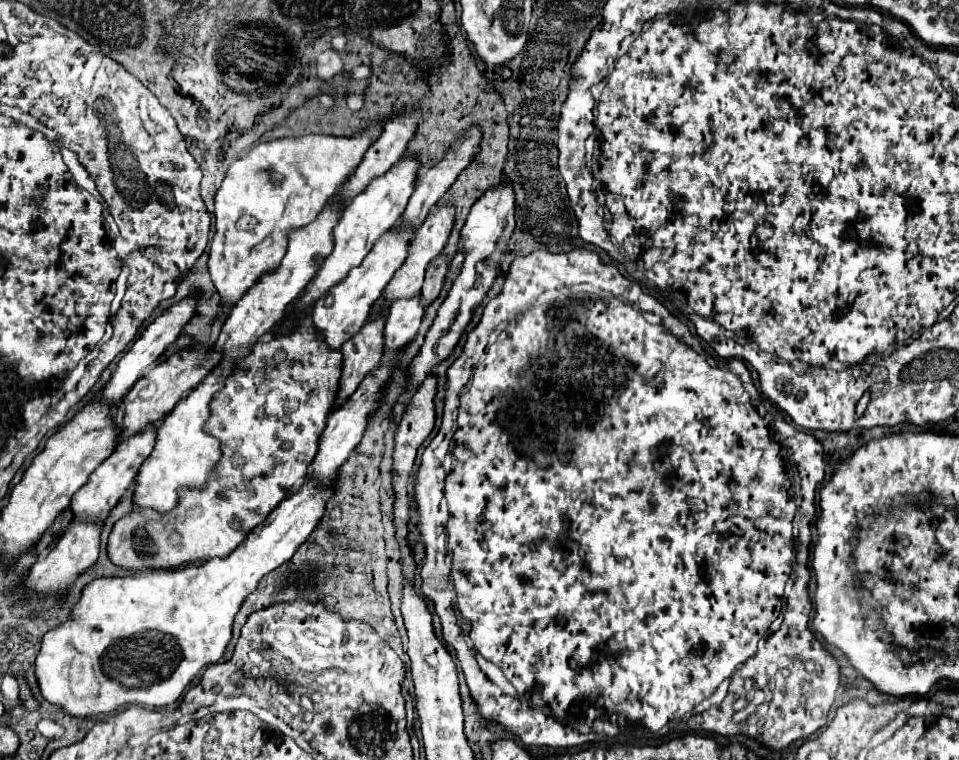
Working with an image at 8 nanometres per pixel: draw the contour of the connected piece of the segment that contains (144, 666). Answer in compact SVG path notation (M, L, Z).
M308 481L308 485L302 485L298 493L294 493L292 497L284 499L268 517L262 525L254 527L244 545L238 545L238 549L234 549L228 557L216 557L216 559L210 559L202 565L190 565L190 567L184 567L180 571L144 571L144 573L138 573L138 575L130 575L130 577L102 577L102 579L94 579L92 583L88 583L82 591L82 597L80 601L74 605L72 609L72 621L64 623L64 625L58 625L56 629L48 631L42 639L42 647L40 647L40 653L36 657L36 679L38 679L38 687L40 687L40 693L42 697L62 709L64 713L72 715L72 717L92 717L92 715L110 715L110 713L116 713L120 711L122 707L126 705L144 705L144 707L164 707L164 705L172 705L182 693L184 689L188 687L188 683L200 673L200 669L204 669L208 663L218 663L218 659L222 657L228 641L232 639L232 623L234 623L234 617L242 605L242 601L254 593L254 589L258 587L258 581L268 575L270 571L274 571L276 567L280 567L282 563L286 563L292 555L294 555L294 549L298 549L310 535L310 531L316 527L316 523L320 521L322 513L324 513L324 505L326 501L332 497L332 481L324 483L324 485L316 485L314 481Z

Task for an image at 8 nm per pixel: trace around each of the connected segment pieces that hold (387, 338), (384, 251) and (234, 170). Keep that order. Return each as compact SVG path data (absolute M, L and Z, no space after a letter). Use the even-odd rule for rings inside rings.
M418 297L394 301L388 309L384 327L384 355L396 355L402 351L418 333L422 317L424 307L418 303Z
M392 227L388 233L384 233L376 241L374 249L364 257L364 261L358 267L350 269L348 277L342 283L338 283L334 287L334 291L330 291L332 303L326 303L324 299L320 299L314 305L314 311L312 311L314 327L324 337L324 343L330 349L340 349L348 339L352 339L362 329L372 305L382 295L384 287L390 283L390 279L392 279L394 271L398 269L398 265L402 265L402 261L406 259L408 243L410 243L412 235L414 233L410 229L406 229L404 233L394 233L394 227Z
M382 125L368 127L352 137L284 137L254 145L244 157L230 165L214 197L216 233L208 259L208 271L220 293L224 313L228 313L264 273L280 265L288 249L290 233L318 217L328 199L346 183L350 173L354 173L366 149L380 133Z

